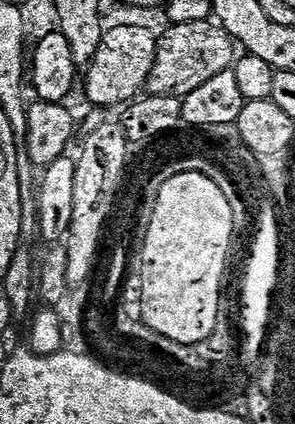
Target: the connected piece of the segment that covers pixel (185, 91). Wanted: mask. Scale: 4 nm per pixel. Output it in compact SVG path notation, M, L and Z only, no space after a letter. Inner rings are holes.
M211 19L172 24L159 37L157 58L148 78L147 91L153 96L189 96L210 78L229 71L238 56L238 48L225 28Z

